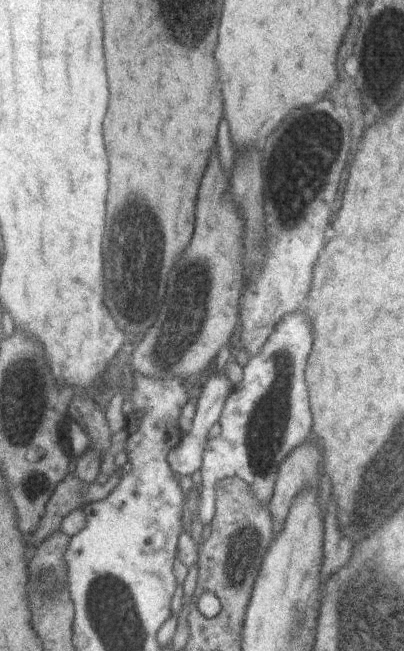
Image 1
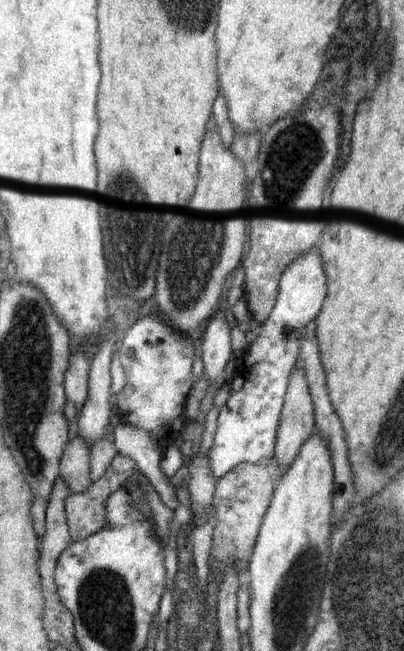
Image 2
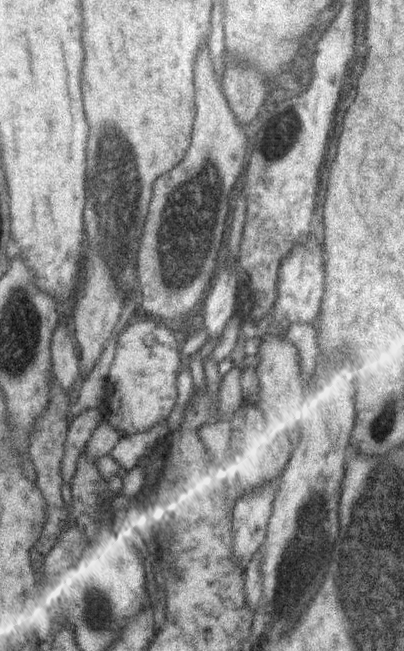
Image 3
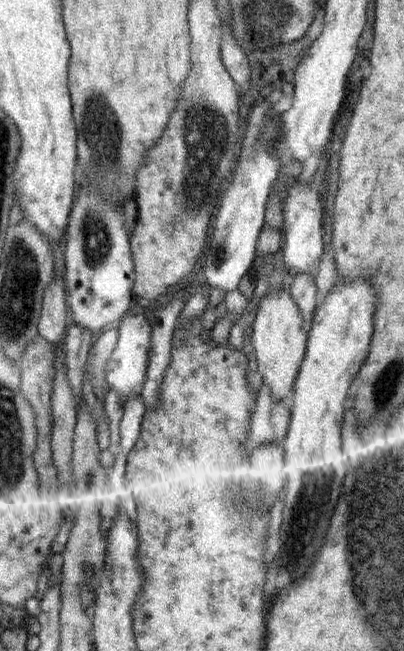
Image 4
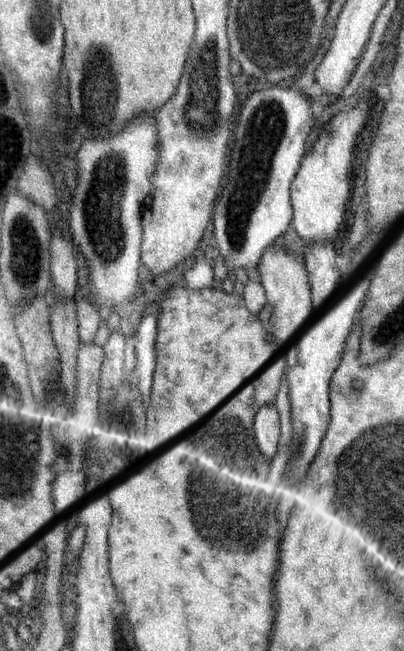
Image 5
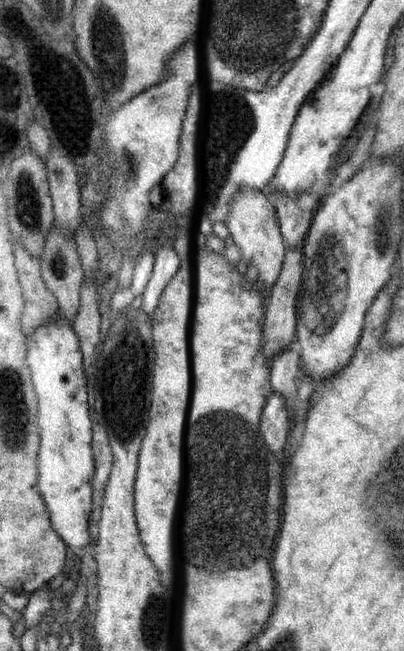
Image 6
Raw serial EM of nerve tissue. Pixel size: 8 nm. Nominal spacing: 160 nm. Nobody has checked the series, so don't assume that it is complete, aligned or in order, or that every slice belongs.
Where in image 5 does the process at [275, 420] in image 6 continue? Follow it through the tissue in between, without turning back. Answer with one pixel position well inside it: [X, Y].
[268, 429]

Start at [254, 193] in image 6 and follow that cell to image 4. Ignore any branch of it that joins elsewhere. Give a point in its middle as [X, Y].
[280, 337]

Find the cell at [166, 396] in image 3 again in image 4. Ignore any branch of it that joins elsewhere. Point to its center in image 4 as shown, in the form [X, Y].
[126, 372]

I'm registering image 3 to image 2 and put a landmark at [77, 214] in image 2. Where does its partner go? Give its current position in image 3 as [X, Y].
[68, 235]

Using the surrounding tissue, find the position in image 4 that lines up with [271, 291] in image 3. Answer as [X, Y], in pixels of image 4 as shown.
[270, 289]

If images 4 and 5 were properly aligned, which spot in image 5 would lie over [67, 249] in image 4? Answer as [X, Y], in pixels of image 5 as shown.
[76, 253]

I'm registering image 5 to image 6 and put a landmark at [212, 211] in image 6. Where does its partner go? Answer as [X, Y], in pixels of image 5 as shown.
[235, 220]

